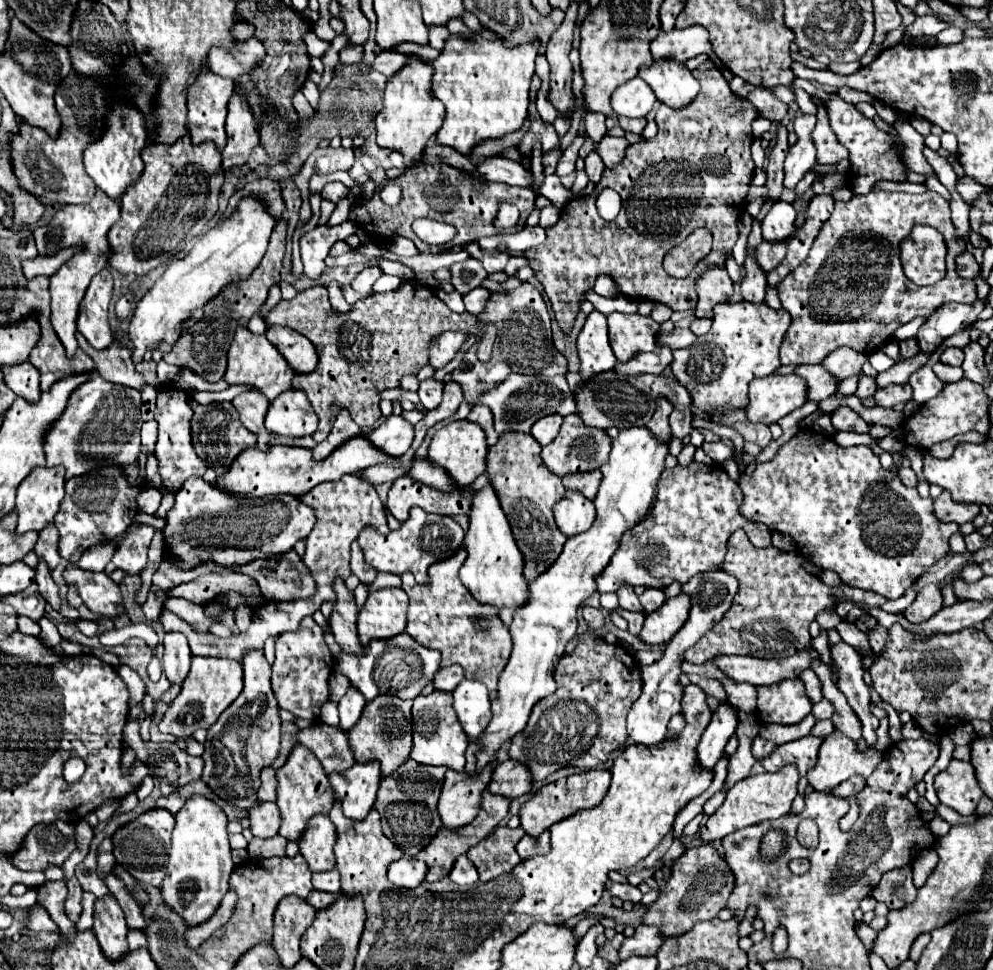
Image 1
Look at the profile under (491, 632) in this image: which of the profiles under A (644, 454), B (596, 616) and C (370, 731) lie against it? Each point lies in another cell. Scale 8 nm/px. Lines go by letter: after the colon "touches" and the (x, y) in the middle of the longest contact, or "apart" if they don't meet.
A: touches (504, 665)
B: apart
C: apart

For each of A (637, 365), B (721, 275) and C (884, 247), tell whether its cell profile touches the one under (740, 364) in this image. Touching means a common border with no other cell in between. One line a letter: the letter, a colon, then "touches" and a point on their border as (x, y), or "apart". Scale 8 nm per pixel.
A: touches (672, 357)
B: touches (716, 305)
C: touches (784, 333)

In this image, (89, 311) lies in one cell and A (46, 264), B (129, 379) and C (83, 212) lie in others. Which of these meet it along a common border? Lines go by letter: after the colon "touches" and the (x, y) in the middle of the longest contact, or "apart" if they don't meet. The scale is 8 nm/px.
A: apart
B: touches (91, 344)
C: touches (84, 295)

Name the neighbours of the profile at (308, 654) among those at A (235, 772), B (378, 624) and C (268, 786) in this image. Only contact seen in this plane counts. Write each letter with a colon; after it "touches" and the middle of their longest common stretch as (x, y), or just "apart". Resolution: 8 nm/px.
A: touches (271, 687)
B: apart
C: apart

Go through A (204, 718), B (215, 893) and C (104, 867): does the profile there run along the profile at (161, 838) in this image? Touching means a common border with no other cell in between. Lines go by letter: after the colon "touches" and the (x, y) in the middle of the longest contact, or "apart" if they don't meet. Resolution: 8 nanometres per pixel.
A: apart
B: touches (168, 851)
C: touches (114, 857)

